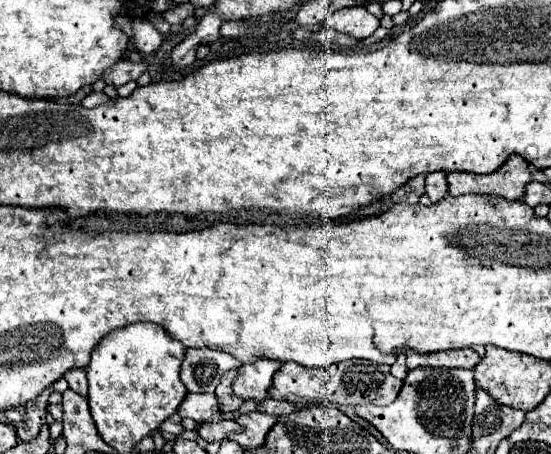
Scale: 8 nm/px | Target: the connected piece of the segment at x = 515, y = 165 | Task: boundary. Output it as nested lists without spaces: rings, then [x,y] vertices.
[[[512,155],[494,175],[470,175],[470,173],[448,173],[448,193],[460,197],[466,193],[474,195],[496,195],[508,201],[520,201],[526,193],[526,185],[532,181],[530,165]]]

